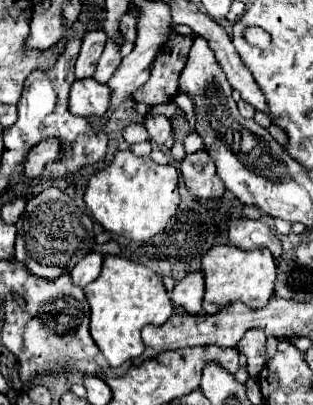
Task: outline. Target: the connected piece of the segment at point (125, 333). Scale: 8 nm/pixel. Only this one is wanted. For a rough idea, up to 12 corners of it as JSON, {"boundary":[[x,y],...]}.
{"boundary":[[105,255],[85,287],[111,367],[139,359],[141,329],[173,315],[145,265]]}

